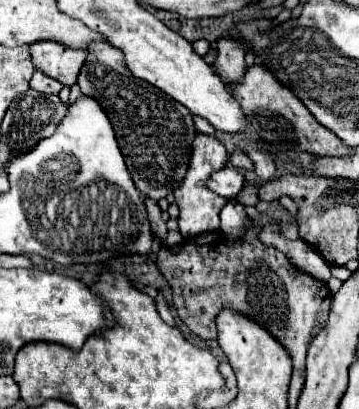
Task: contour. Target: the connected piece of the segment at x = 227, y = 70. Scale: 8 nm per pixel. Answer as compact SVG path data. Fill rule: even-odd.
M221 36L217 40L217 62L213 64L215 72L223 82L237 82L245 72L245 46L231 36Z

